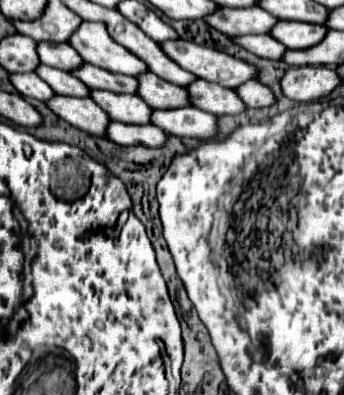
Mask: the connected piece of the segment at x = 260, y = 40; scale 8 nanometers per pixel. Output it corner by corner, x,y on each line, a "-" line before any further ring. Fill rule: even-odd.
251,34
251,36
235,36
231,38
237,46
245,48
247,52
259,56
259,58
269,58
269,60
279,60
285,52
285,48
273,40
267,34

